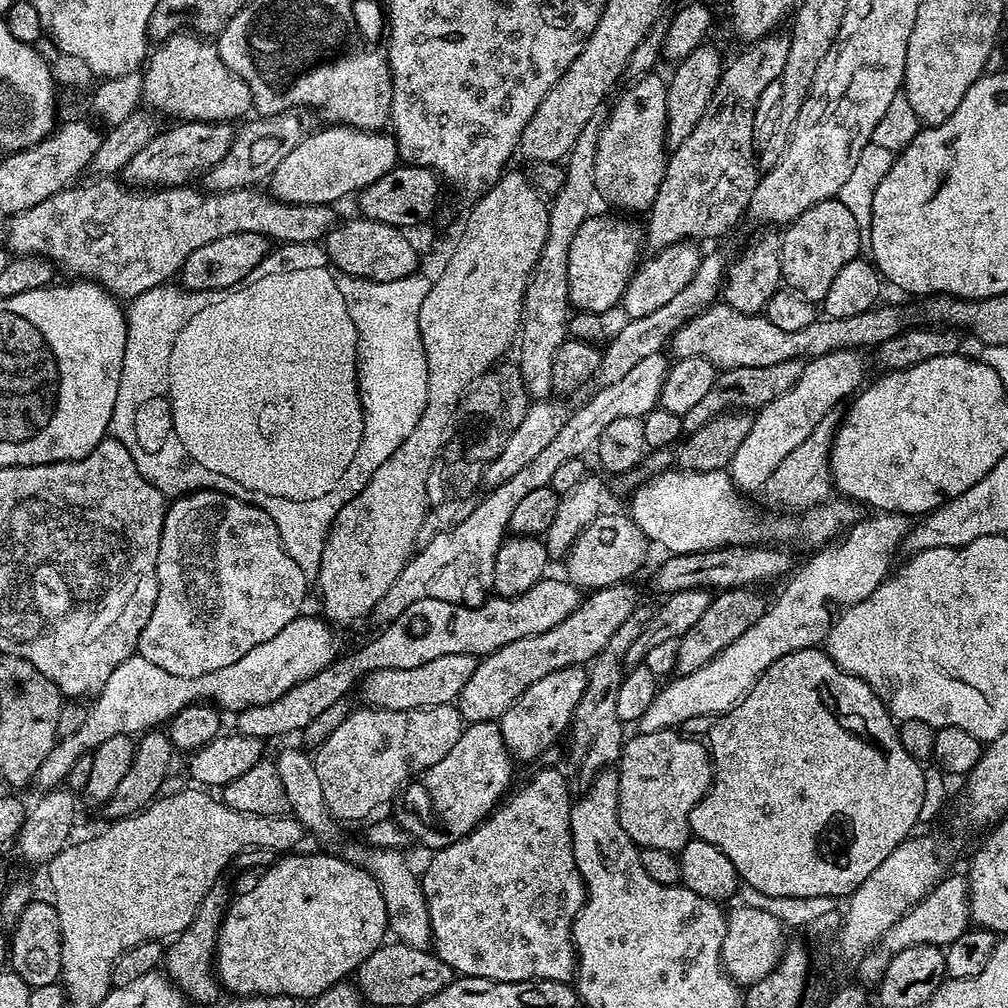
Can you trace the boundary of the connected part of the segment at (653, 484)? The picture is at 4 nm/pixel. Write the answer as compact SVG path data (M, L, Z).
M724 470L657 472L645 479L631 496L633 522L653 545L661 544L665 553L674 556L729 548L732 544L760 546L765 542L788 542L784 540L797 540L808 550L819 550L851 528L862 516L861 509L847 498L829 498L799 515L763 516L748 505L749 497L737 488L731 475Z

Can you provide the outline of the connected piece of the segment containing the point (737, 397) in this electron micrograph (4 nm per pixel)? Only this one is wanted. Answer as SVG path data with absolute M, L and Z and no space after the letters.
M803 359L790 362L777 362L775 366L742 366L741 368L729 368L719 373L716 387L697 402L682 418L685 433L692 433L705 426L716 416L731 413L733 410L759 410L765 408L774 398L782 398L798 378L802 378L802 370L805 361Z

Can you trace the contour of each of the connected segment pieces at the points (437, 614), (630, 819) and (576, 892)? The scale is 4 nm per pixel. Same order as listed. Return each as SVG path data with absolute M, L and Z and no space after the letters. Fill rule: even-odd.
M564 578L539 580L530 586L530 590L517 596L493 595L476 608L442 602L438 598L422 598L422 602L414 602L404 611L403 618L383 625L373 640L366 641L361 648L345 656L344 653L337 655L336 660L326 666L326 670L318 670L318 674L298 682L298 686L282 694L282 698L235 713L235 731L241 736L265 742L271 741L271 736L303 733L318 714L325 713L334 702L347 697L369 672L377 672L379 668L410 670L414 666L434 662L434 658L442 658L442 654L470 654L477 658L489 656L510 642L518 642L518 638L530 638L534 634L546 634L546 630L554 630L558 622L566 622L566 618L574 614L581 599L581 589ZM407 620L421 620L424 629L412 633Z
M667 728L657 732L629 735L624 742L618 761L618 814L622 822L622 830L630 834L640 848L666 850L679 854L688 845L692 836L692 827L688 815L694 810L698 801L708 795L712 786L712 757L705 745L696 740L687 740L679 736L679 731Z
M559 767L541 769L516 793L513 791L469 836L433 851L432 861L422 871L432 927L431 945L438 959L460 976L486 978L498 984L527 980L568 982L575 977L572 922L582 910L586 889L574 862L572 835L568 829L570 780L559 772Z

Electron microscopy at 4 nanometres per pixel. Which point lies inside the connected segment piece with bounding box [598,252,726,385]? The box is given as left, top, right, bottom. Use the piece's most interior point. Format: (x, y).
(640, 336)

